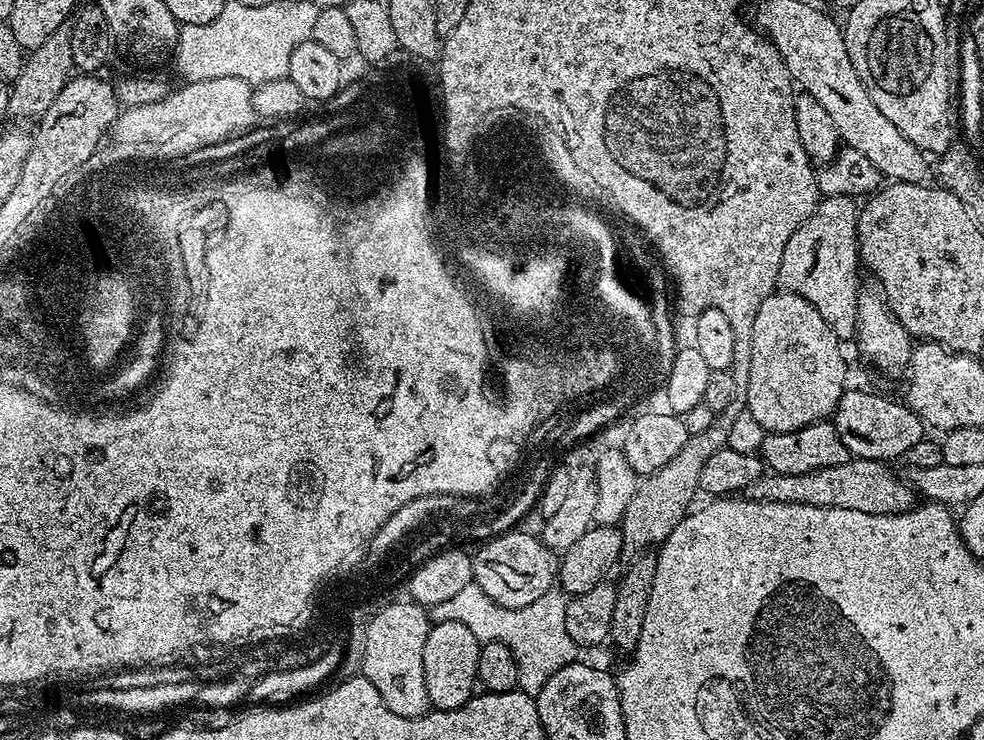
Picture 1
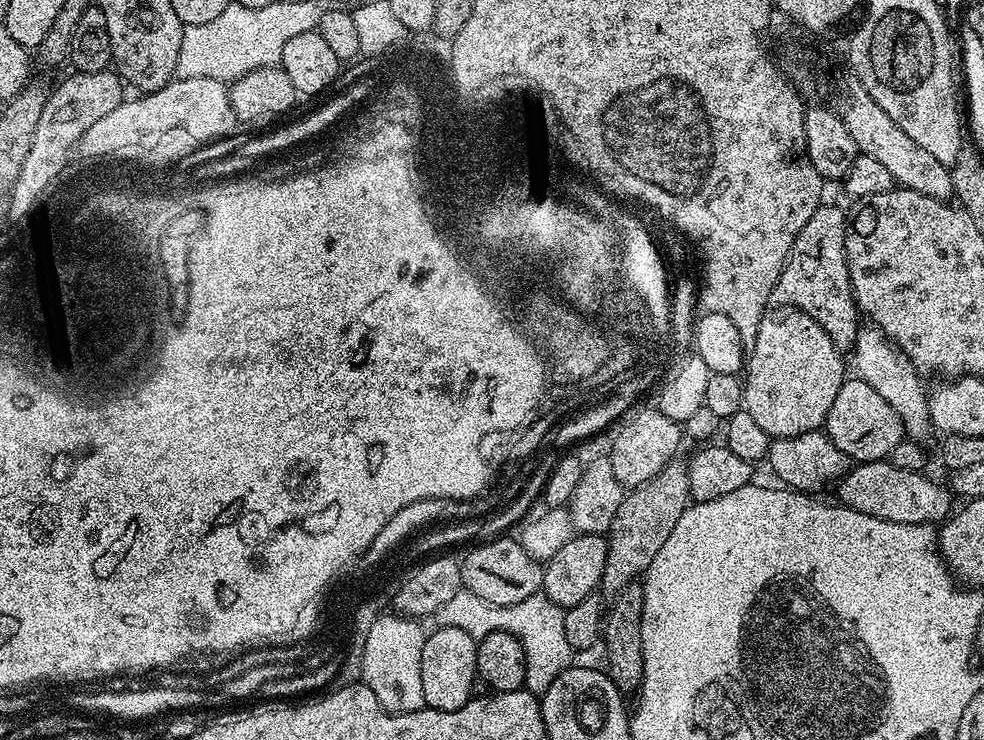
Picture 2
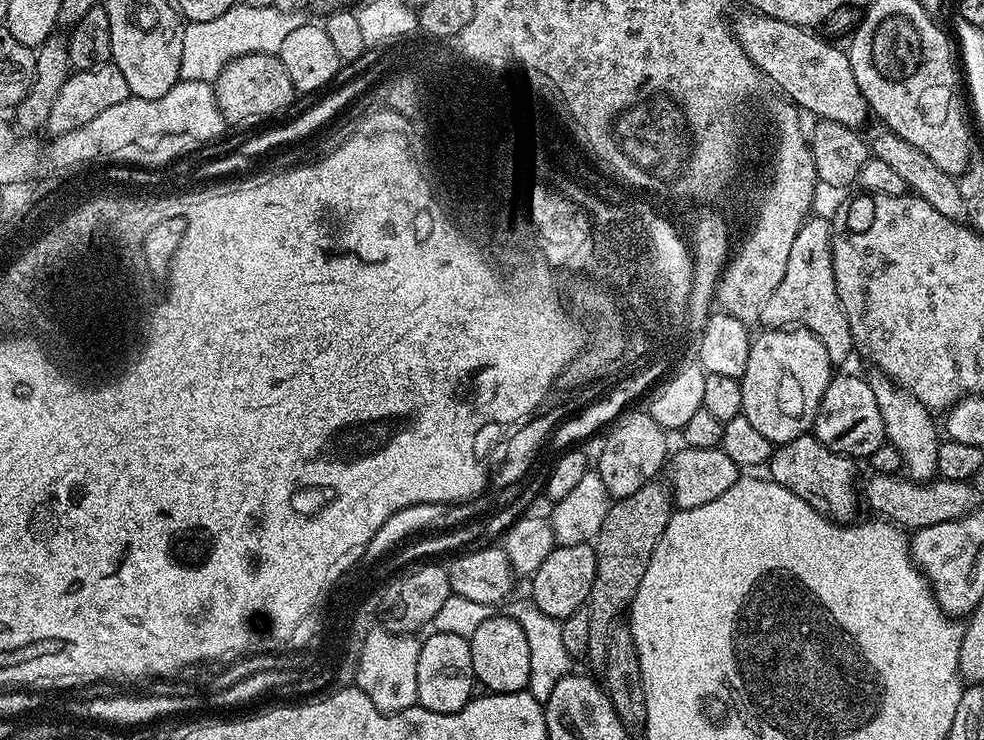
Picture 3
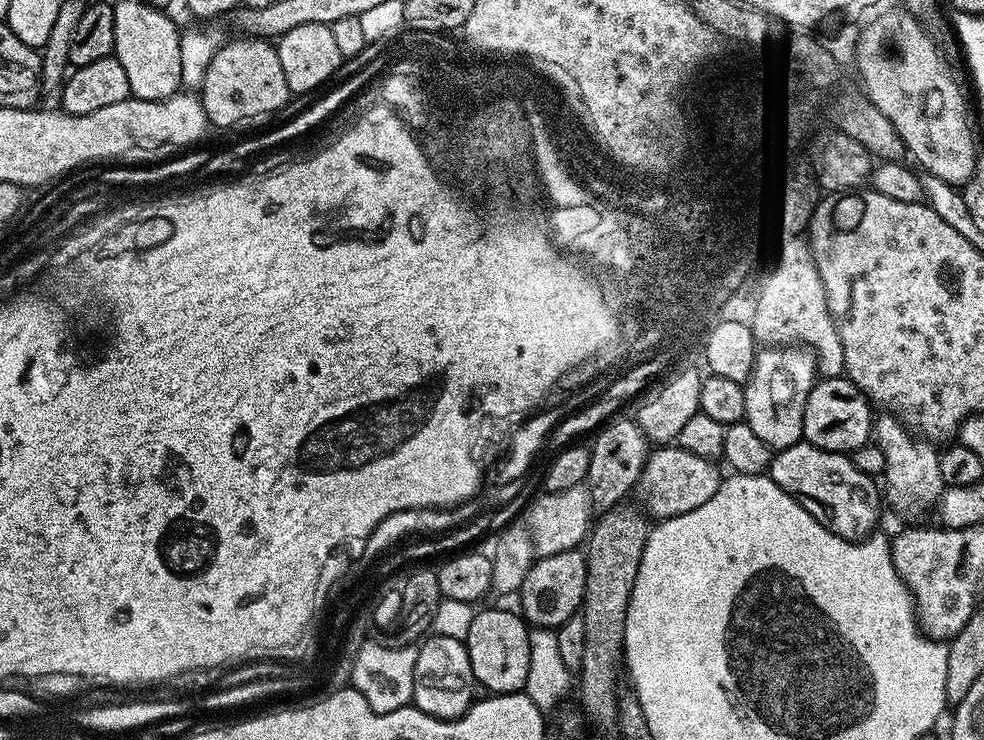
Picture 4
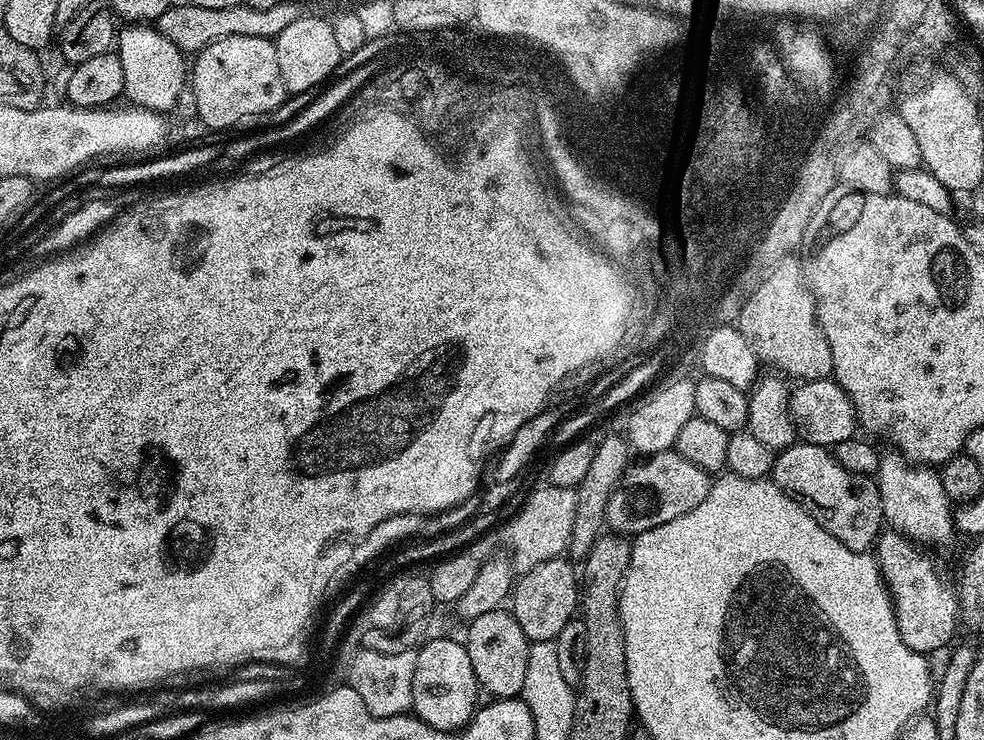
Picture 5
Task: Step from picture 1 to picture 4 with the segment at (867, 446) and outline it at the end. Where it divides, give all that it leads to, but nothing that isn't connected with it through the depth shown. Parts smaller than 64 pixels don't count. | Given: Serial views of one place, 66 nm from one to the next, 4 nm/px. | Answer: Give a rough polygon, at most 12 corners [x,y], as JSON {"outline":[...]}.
{"outline":[[820,378],[804,440],[851,454],[873,439],[874,408],[853,380]]}

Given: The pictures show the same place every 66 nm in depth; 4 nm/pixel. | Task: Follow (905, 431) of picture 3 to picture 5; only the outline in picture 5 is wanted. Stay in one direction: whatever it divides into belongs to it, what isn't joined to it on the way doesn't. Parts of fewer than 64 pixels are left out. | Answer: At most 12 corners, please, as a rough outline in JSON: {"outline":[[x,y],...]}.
{"outline":[[881,455],[884,519],[921,546],[951,542],[939,471]]}

